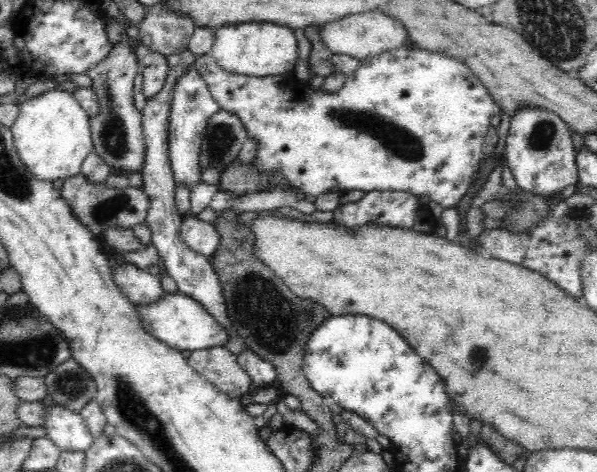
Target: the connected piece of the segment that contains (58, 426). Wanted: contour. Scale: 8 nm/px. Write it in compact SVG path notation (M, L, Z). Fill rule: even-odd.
M60 406L46 407L42 413L46 436L62 450L84 452L95 439L79 413Z

